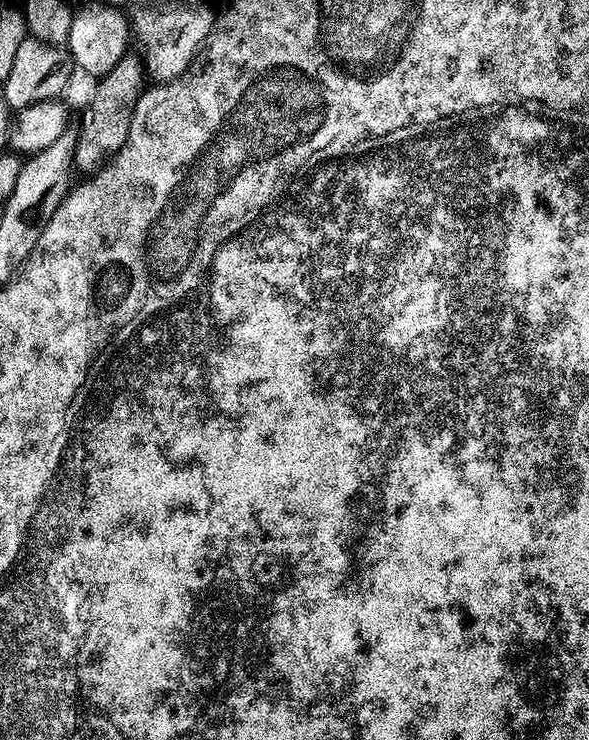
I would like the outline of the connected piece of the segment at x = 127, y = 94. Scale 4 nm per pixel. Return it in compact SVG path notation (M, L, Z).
M135 54L123 56L114 70L99 77L97 84L100 85L93 90L92 101L84 112L84 122L78 126L74 164L79 171L81 168L84 174L91 173L124 145L136 103L146 87L144 78L146 79L145 61Z

